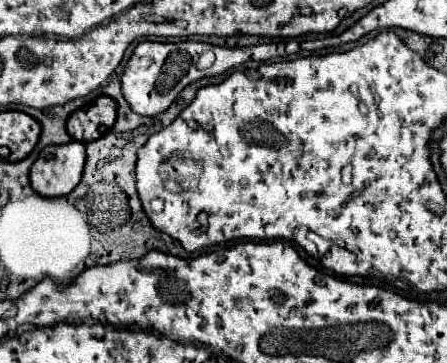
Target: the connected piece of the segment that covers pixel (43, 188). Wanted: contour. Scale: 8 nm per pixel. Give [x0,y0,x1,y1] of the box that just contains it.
[30,141,86,197]

